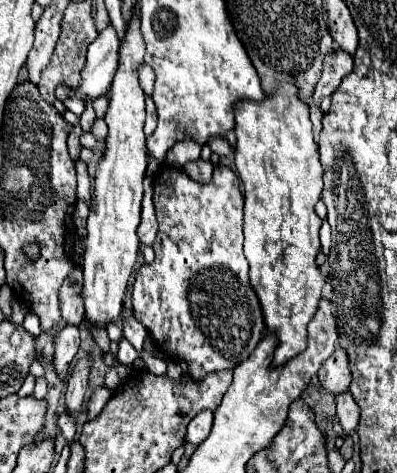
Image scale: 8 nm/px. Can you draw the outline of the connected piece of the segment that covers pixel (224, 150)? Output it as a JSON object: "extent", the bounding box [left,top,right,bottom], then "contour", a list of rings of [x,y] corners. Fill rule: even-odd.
{"extent":[207,138,233,156],"contour":[[[209,138],[209,140],[207,140],[207,146],[209,146],[213,152],[217,152],[219,156],[229,156],[229,154],[233,154],[233,148],[227,144],[225,138]]]}

